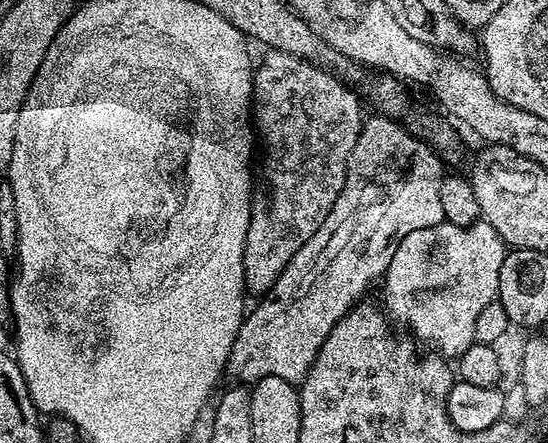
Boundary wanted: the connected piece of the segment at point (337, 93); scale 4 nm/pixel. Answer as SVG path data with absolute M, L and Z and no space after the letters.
M269 50L254 74L252 121L260 134L262 173L266 176L266 197L255 196L250 207L248 239L244 243L244 279L247 294L264 295L276 283L280 271L288 267L292 255L300 251L316 227L328 219L336 195L344 187L348 171L348 155L356 147L356 139L364 124L364 112L358 97L342 82L341 76L301 61L296 55Z

